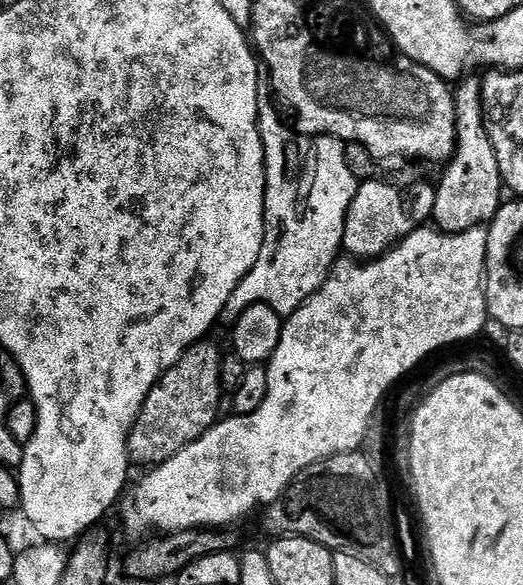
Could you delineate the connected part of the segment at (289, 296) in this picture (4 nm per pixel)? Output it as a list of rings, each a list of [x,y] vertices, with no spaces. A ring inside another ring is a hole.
[[[266,71],[261,72],[258,79],[258,119],[260,120],[260,138],[264,144],[264,174],[266,175],[266,188],[264,188],[264,238],[262,239],[262,251],[258,255],[258,263],[254,263],[252,270],[244,276],[242,283],[234,291],[234,295],[230,295],[230,299],[226,303],[222,321],[228,327],[235,325],[236,320],[242,315],[242,311],[246,311],[246,307],[250,307],[251,305],[269,305],[270,307],[274,307],[274,311],[281,319],[287,319],[291,313],[298,311],[298,307],[305,305],[323,287],[325,281],[328,279],[328,273],[331,271],[332,266],[336,264],[338,254],[341,252],[344,244],[346,211],[356,194],[358,182],[355,175],[350,171],[350,167],[346,167],[345,142],[339,141],[336,137],[305,137],[303,133],[297,131],[295,128],[289,127],[287,129],[280,122],[280,113],[276,110],[275,104],[277,105],[277,102],[274,100],[270,75]]]

